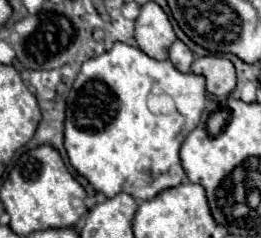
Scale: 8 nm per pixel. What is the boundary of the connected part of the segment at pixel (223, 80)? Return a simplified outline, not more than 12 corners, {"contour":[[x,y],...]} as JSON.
{"contour":[[198,57],[192,73],[212,95],[230,95],[234,67],[224,57]]}

